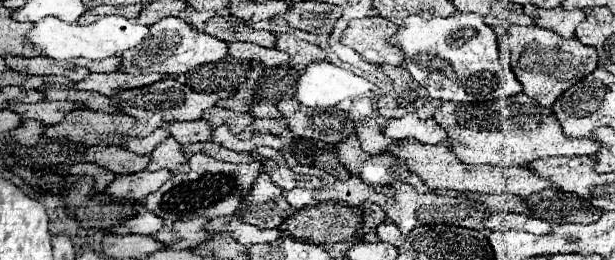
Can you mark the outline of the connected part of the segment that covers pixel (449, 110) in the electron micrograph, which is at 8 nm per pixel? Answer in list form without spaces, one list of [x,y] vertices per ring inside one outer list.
[[[525,93],[487,103],[441,103],[435,121],[447,131],[447,145],[461,163],[490,164],[503,168],[526,165],[539,157],[595,155],[599,143],[593,139],[567,139],[551,109],[541,107]]]

